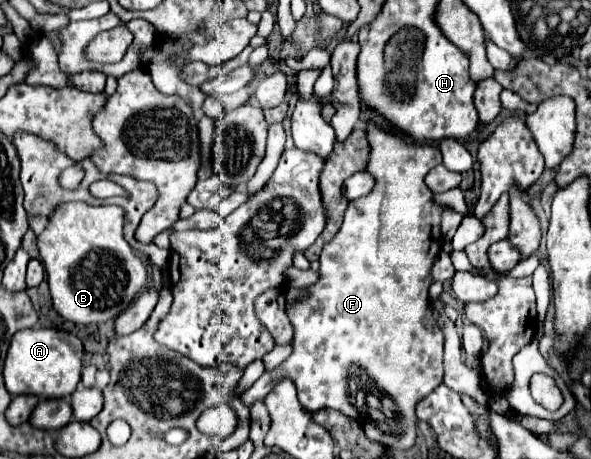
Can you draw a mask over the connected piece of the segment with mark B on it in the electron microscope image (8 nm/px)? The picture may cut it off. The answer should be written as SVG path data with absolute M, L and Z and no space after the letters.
M88 203L58 205L46 229L36 235L38 253L48 273L54 309L74 323L102 323L118 317L146 287L146 269L122 235L120 207L92 207Z

